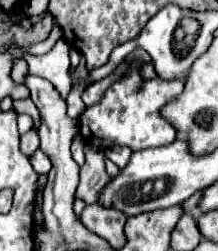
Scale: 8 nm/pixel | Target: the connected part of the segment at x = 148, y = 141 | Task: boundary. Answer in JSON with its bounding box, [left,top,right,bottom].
[79,60,182,150]

